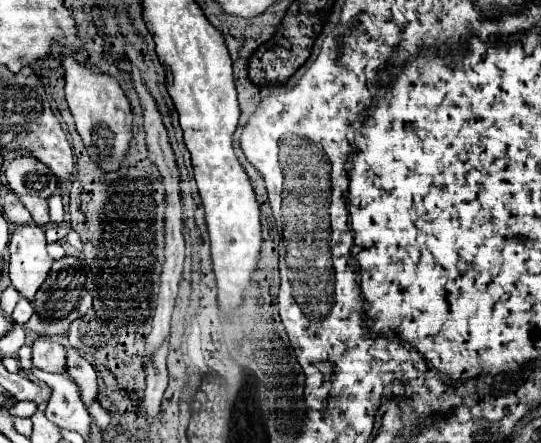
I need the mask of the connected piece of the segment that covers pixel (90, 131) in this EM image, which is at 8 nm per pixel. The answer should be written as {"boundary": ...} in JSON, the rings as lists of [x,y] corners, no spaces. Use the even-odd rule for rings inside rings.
{"boundary":[[[72,56],[62,58],[62,68],[66,76],[66,102],[74,116],[76,130],[84,142],[84,148],[88,156],[104,172],[114,172],[116,168],[120,168],[122,160],[128,156],[128,148],[132,142],[130,102],[114,78],[86,70]]]}

